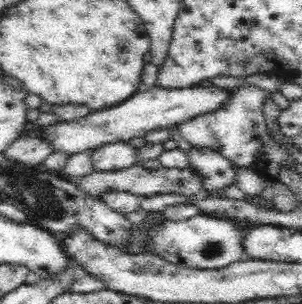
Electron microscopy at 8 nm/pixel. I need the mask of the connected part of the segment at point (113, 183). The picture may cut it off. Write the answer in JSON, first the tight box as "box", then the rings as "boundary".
{"box":[74,164,204,198],"boundary":[[[141,164],[125,168],[116,172],[96,171],[89,175],[77,178],[74,180],[76,186],[80,190],[90,193],[90,195],[99,198],[99,194],[106,189],[113,191],[124,191],[135,194],[136,196],[146,196],[151,194],[181,194],[182,196],[198,196],[203,195],[204,190],[204,175],[200,175],[198,171],[192,167],[186,168],[166,168],[158,167],[157,169],[149,169]]]}

